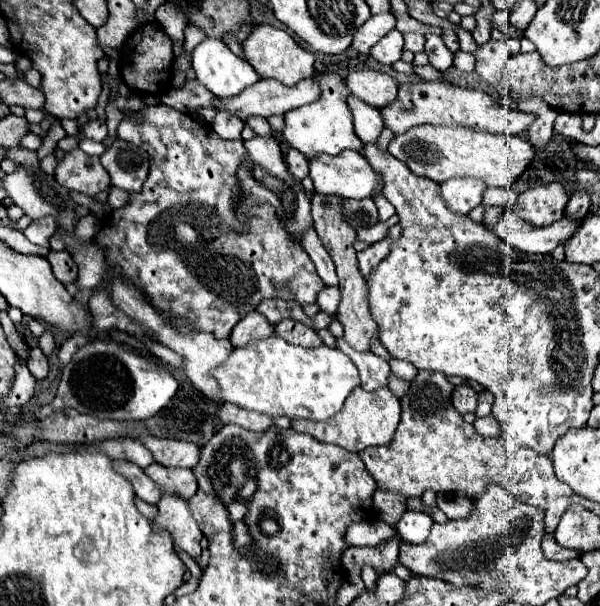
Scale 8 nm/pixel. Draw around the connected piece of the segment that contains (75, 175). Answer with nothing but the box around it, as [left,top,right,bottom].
[56,149,110,197]

